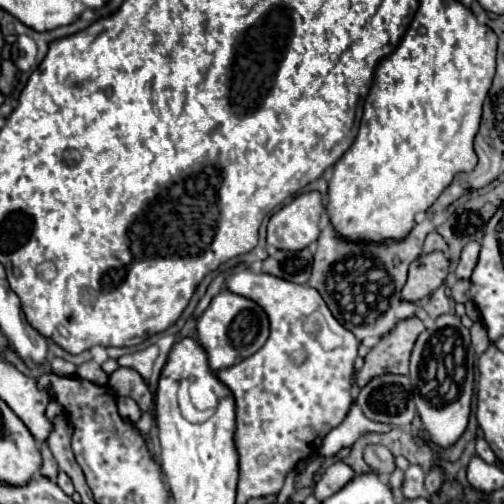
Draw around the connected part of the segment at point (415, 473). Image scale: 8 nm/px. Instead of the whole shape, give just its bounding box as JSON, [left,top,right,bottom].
[401,465,425,499]

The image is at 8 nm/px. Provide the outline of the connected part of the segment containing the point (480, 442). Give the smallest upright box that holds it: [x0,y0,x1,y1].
[477,439,497,463]

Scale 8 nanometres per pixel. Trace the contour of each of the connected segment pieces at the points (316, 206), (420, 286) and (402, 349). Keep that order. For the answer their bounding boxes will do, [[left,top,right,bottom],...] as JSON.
[[267,191,323,251],[401,251,449,301],[357,317,425,387]]

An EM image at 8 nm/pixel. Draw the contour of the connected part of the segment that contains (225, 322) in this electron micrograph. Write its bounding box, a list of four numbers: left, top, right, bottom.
[197,289,269,369]

